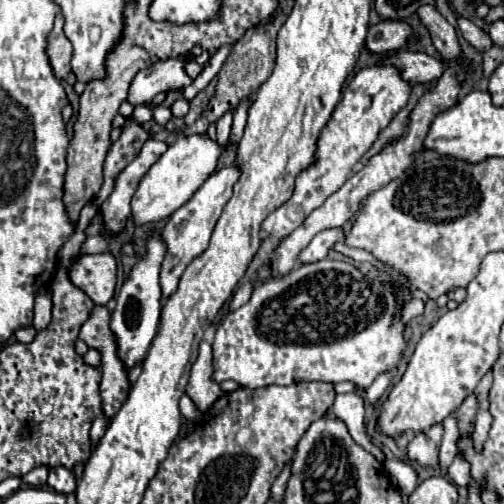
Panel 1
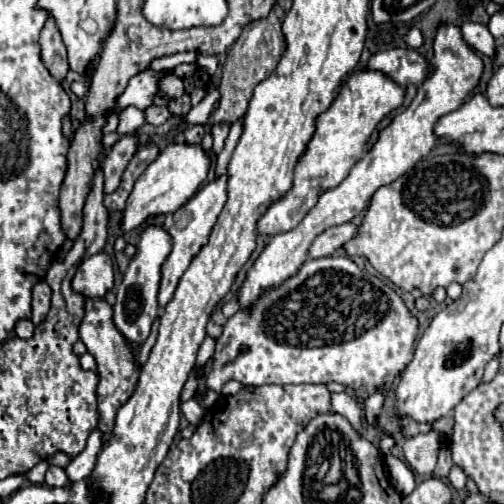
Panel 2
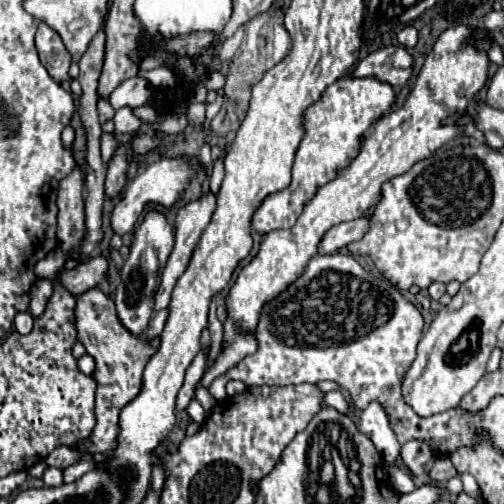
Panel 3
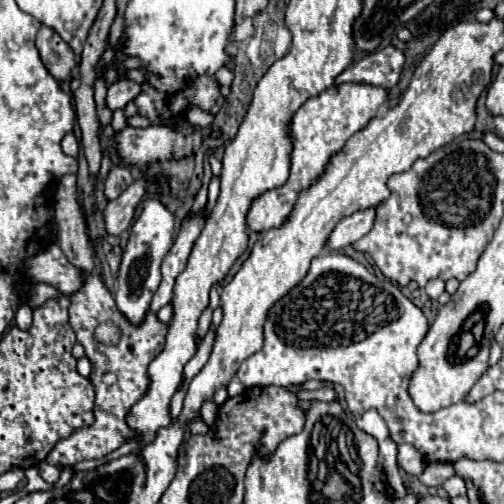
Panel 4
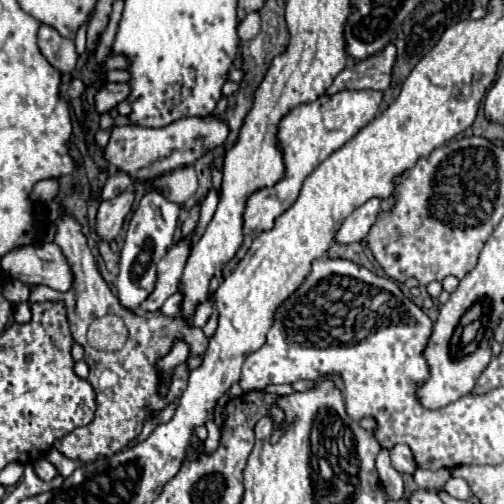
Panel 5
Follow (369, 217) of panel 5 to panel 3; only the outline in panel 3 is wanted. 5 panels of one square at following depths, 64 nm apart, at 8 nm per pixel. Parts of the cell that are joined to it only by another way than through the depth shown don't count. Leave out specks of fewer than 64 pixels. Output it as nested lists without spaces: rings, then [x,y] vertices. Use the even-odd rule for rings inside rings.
[[[356,218],[356,220],[350,220],[350,222],[342,222],[338,226],[332,226],[324,234],[324,238],[320,240],[318,252],[320,254],[334,254],[340,248],[344,248],[346,244],[350,244],[354,240],[360,240],[364,236],[366,228],[368,228],[366,218]]]

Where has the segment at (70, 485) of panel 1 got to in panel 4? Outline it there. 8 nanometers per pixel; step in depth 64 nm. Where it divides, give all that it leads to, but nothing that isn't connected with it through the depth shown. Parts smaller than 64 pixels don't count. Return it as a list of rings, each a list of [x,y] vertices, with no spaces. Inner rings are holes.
[[[42,462],[40,464],[40,476],[42,476],[44,482],[54,486],[58,482],[58,478],[60,478],[60,468],[58,466],[50,466],[48,462]]]

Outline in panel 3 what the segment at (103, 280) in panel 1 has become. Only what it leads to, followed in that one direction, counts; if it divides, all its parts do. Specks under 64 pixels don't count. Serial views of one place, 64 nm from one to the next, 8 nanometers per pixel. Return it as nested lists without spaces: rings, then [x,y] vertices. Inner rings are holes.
[[[92,256],[74,270],[62,270],[60,282],[74,294],[80,296],[92,288],[98,288],[108,278],[108,260],[104,256]]]

